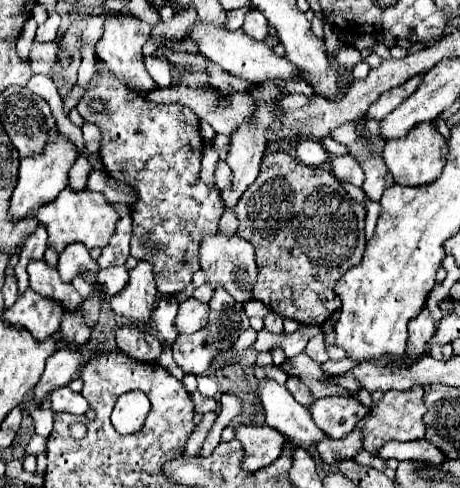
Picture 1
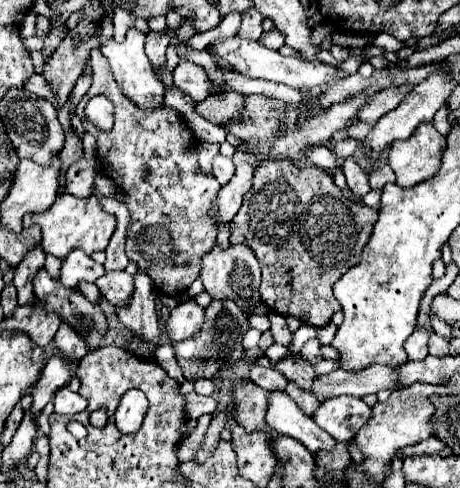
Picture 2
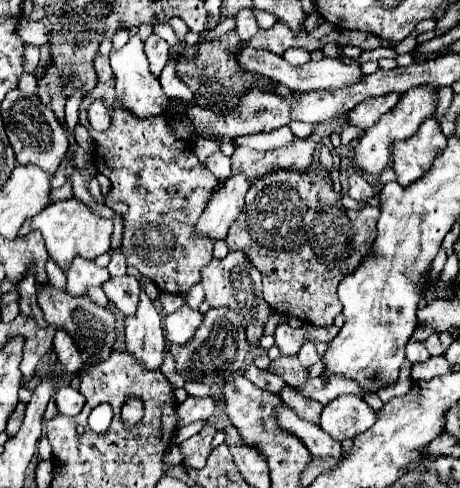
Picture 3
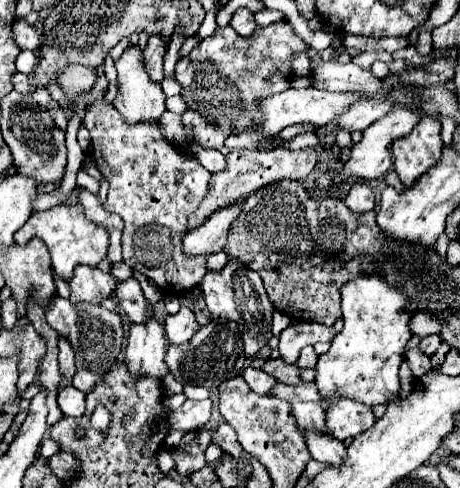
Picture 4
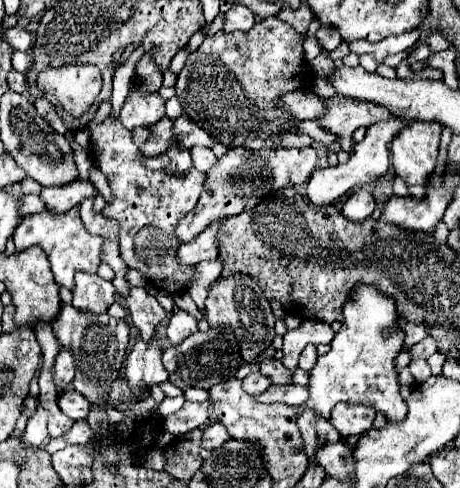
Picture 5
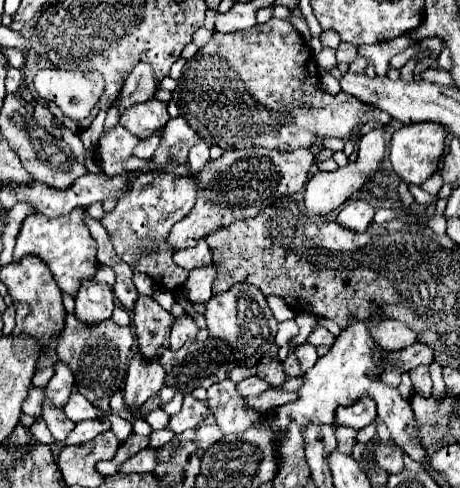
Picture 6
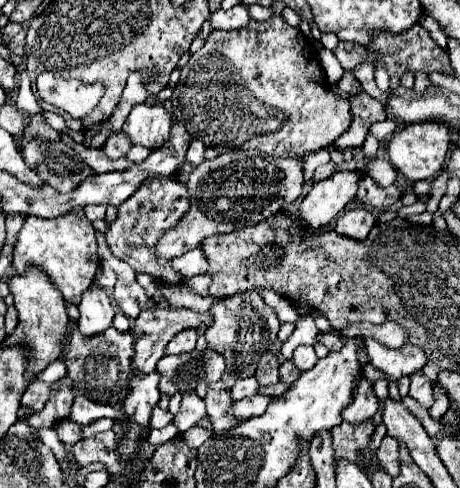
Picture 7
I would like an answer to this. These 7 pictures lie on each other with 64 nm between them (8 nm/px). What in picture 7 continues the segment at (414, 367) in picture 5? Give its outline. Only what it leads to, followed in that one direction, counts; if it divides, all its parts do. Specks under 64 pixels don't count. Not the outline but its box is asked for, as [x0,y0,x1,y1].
[410,372,434,408]

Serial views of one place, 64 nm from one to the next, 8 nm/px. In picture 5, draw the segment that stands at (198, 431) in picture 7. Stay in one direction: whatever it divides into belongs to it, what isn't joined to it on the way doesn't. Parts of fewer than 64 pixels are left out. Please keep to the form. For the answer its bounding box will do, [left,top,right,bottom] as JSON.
[202,422,230,450]

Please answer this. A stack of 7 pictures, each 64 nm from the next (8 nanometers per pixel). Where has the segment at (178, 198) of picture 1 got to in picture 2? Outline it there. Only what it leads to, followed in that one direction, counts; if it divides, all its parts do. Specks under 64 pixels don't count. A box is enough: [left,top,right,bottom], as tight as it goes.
[76,48,220,296]

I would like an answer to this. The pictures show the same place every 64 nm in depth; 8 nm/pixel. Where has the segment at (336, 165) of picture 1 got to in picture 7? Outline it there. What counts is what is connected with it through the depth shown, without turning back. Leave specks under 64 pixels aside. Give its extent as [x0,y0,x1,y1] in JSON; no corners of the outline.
[334,208,376,240]

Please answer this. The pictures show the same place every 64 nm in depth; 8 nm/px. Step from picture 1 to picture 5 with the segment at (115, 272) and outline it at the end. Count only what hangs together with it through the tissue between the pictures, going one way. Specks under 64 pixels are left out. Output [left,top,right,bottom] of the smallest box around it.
[126,288,166,344]

